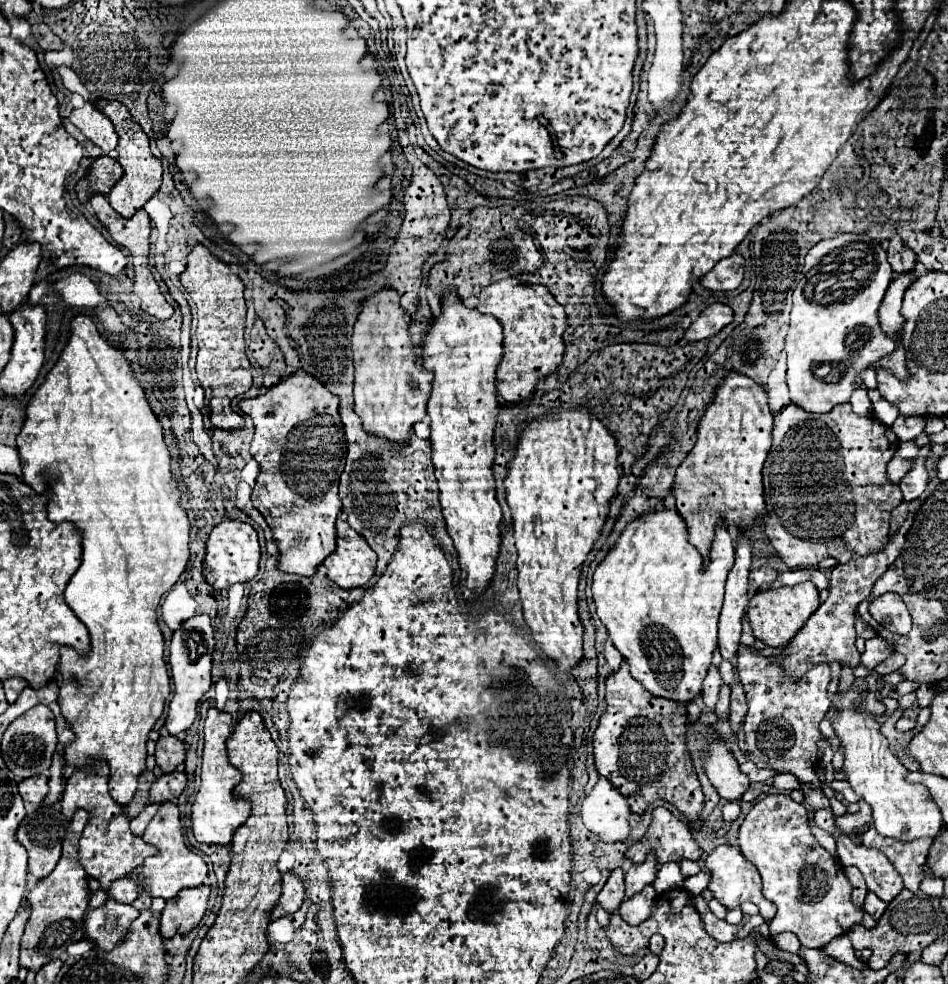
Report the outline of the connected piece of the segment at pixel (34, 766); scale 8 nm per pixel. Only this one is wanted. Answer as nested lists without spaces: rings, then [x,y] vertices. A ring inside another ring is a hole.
[[[38,704],[8,726],[8,730],[4,732],[4,740],[2,740],[2,756],[10,772],[14,772],[18,778],[30,778],[30,776],[44,774],[50,768],[56,744],[58,740],[56,740],[54,714],[50,712],[48,706]]]

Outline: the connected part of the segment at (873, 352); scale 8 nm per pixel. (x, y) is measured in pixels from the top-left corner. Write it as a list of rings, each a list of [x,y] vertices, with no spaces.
[[[840,234],[832,240],[818,242],[806,256],[802,266],[802,278],[794,290],[794,306],[790,312],[790,328],[786,334],[786,354],[788,354],[788,388],[792,404],[806,412],[826,414],[834,406],[850,400],[854,386],[862,386],[862,372],[872,368],[878,358],[892,354],[896,348],[894,340],[882,334],[878,308],[884,298],[886,288],[892,282],[892,268],[886,260],[886,252],[866,234]]]

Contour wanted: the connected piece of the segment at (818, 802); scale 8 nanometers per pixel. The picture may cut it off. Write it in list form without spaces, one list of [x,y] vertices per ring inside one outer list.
[[[800,784],[800,790],[802,790],[802,794],[806,796],[806,804],[808,804],[808,806],[812,806],[814,810],[830,806],[830,802],[828,802],[828,798],[824,796],[822,788],[816,788],[816,786],[806,786],[806,784]]]

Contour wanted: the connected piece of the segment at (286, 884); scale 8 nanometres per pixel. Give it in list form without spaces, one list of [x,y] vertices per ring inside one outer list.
[[[294,872],[282,874],[282,896],[276,902],[274,910],[270,912],[270,920],[278,920],[282,916],[288,916],[300,910],[302,898],[304,898],[304,884],[294,876]]]

